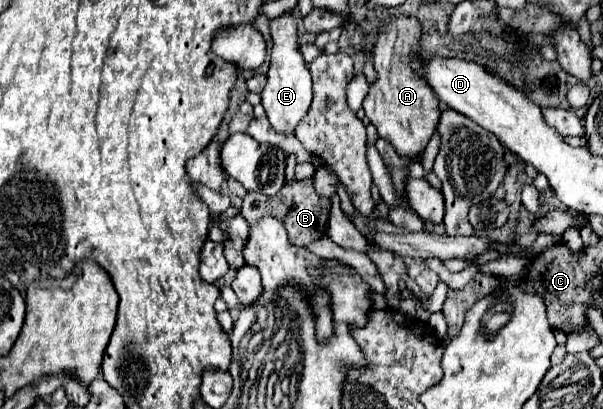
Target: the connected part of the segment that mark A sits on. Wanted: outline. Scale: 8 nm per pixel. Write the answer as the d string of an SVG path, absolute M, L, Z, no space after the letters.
M391 16L385 30L381 32L379 40L373 44L375 60L373 66L379 74L377 82L371 86L363 110L369 122L377 128L379 136L387 140L395 152L403 158L417 160L427 142L431 140L437 122L439 122L439 100L435 98L433 90L427 82L411 70L409 58L419 52L419 22L415 16Z

